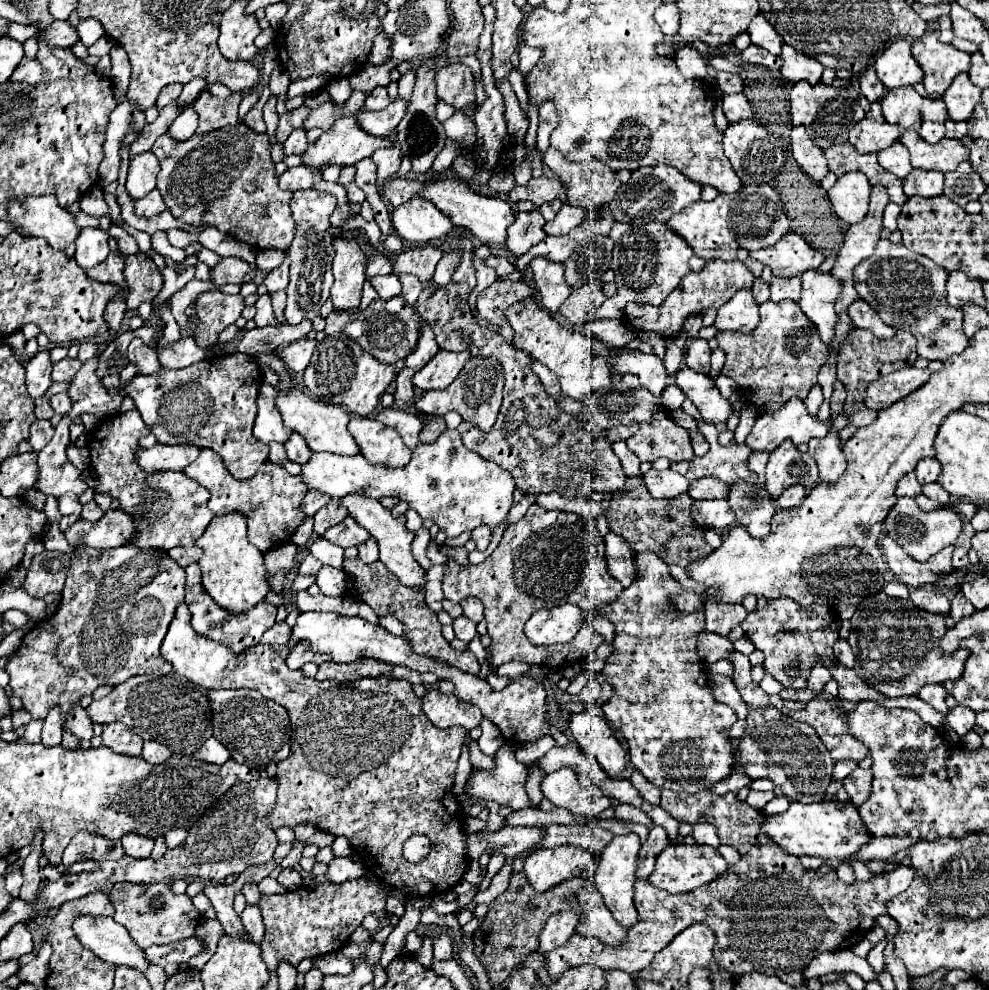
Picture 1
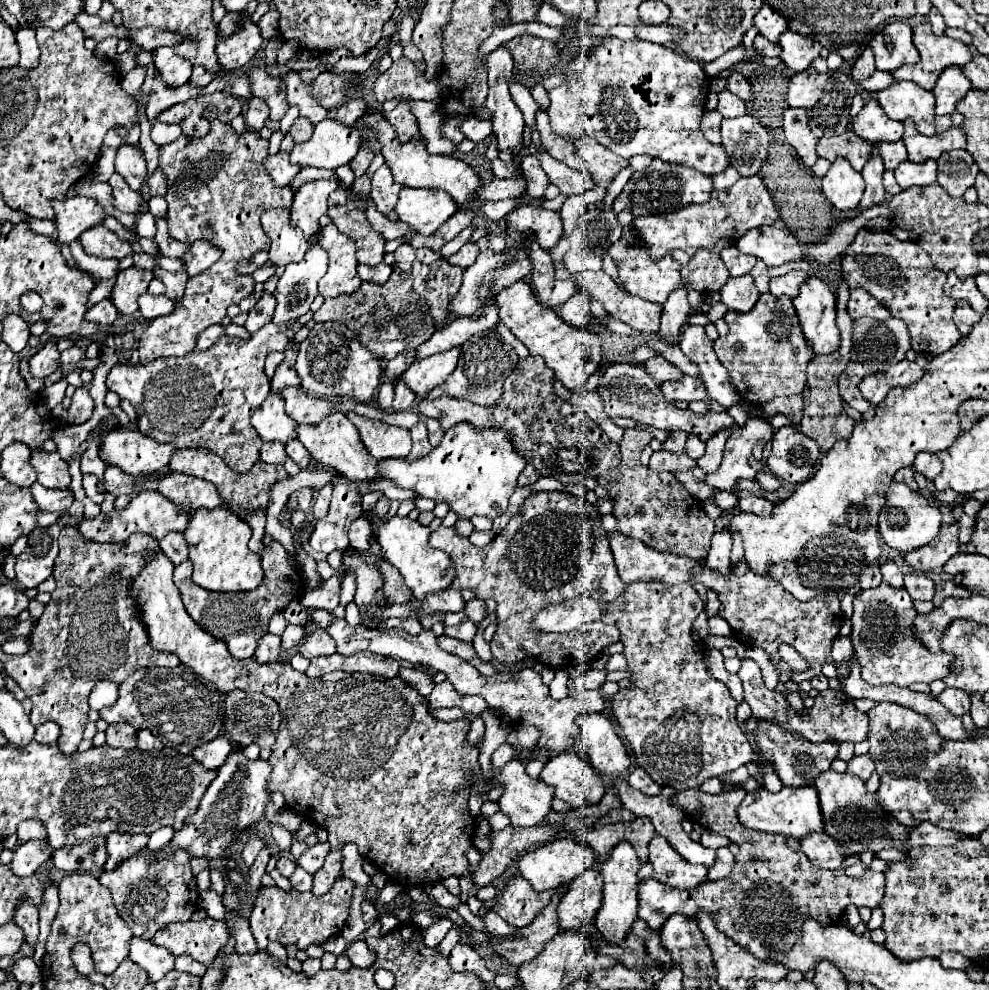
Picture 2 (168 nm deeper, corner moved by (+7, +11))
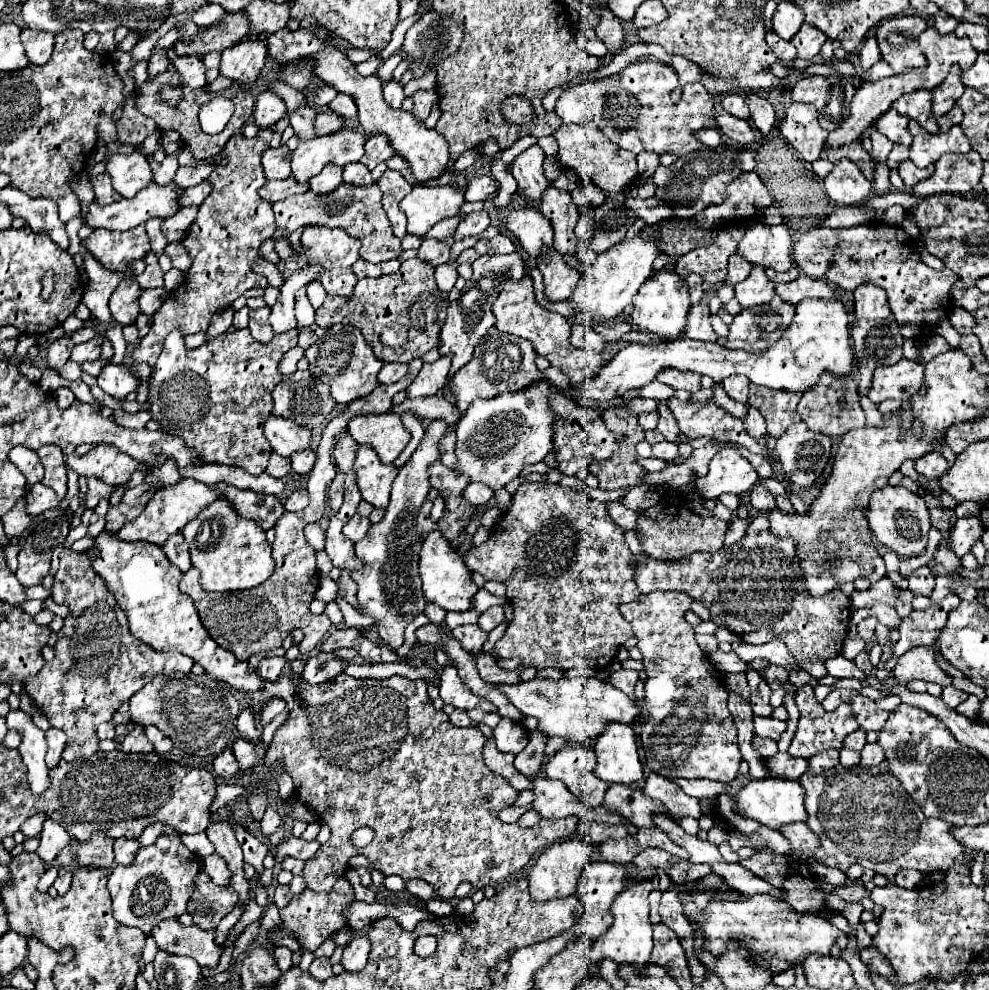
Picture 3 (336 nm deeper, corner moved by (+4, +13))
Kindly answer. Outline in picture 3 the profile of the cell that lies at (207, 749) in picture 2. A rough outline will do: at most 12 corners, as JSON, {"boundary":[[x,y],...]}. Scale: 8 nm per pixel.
{"boundary":[[231,749],[215,755],[213,771],[219,777],[239,777],[239,763]]}

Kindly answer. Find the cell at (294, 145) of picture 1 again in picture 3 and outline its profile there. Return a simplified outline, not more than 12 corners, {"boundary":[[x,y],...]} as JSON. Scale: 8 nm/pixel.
{"boundary":[[333,111],[317,115],[317,135],[331,135],[347,127]]}

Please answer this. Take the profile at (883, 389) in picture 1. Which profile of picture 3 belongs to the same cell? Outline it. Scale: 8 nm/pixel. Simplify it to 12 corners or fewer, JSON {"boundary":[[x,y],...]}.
{"boundary":[[901,359],[877,367],[867,397],[907,401],[923,383],[923,365]]}

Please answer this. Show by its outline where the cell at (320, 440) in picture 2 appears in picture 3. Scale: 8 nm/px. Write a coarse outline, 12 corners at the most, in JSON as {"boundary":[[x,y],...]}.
{"boundary":[[359,447],[355,475],[367,503],[387,509],[399,469]]}

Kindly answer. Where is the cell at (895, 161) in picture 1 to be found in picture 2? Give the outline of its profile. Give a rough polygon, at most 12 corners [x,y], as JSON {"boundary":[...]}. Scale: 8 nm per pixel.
{"boundary":[[902,141],[876,143],[884,167],[894,171],[906,161]]}

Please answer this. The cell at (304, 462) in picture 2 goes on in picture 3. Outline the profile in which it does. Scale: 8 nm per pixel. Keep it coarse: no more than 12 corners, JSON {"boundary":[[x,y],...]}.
{"boundary":[[313,449],[291,457],[293,471],[309,475],[315,463]]}

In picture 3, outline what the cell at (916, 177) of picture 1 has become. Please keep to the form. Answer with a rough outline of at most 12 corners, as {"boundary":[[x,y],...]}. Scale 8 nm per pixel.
{"boundary":[[913,161],[899,165],[905,189],[933,175],[933,165],[919,169]]}

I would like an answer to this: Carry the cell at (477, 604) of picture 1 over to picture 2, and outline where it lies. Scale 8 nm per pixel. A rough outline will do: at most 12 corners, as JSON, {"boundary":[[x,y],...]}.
{"boundary":[[482,599],[466,601],[464,613],[474,623],[486,617],[486,603]]}

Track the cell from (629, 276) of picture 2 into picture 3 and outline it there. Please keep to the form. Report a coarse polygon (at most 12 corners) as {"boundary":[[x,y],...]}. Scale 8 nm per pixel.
{"boundary":[[659,271],[635,295],[631,323],[663,341],[685,335],[689,285]]}

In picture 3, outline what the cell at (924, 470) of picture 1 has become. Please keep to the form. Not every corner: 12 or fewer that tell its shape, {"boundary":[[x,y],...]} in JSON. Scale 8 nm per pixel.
{"boundary":[[939,451],[915,461],[915,469],[927,479],[939,479],[947,461]]}

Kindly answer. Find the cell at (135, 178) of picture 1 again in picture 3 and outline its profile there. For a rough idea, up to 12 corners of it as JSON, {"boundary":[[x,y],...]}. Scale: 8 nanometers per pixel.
{"boundary":[[139,151],[113,155],[105,173],[121,197],[135,197],[153,181]]}

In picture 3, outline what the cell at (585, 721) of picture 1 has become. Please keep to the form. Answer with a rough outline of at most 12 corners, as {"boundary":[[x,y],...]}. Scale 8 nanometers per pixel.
{"boundary":[[611,723],[595,743],[595,775],[643,779],[635,731]]}

